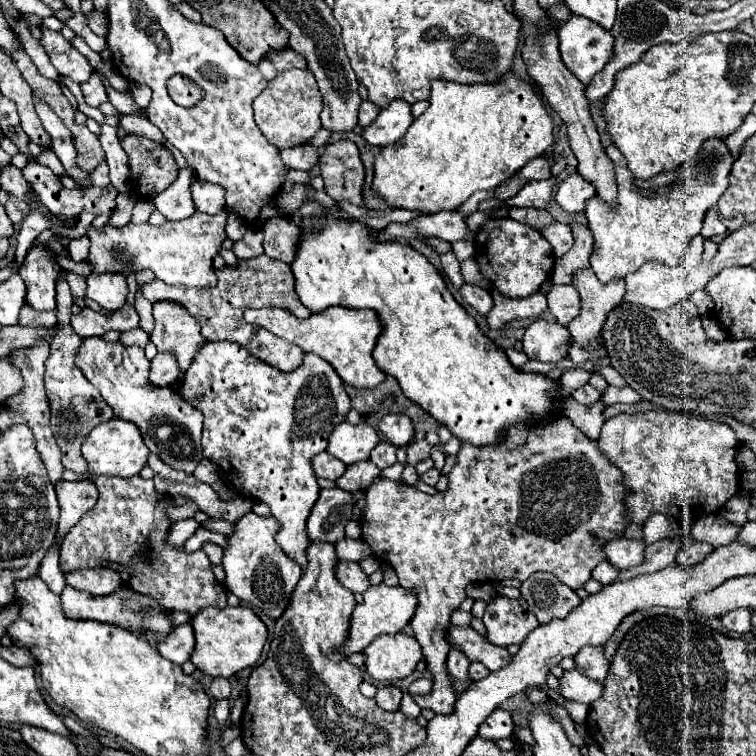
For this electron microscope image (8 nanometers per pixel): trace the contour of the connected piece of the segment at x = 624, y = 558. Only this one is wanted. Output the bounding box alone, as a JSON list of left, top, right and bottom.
[603,538,645,570]

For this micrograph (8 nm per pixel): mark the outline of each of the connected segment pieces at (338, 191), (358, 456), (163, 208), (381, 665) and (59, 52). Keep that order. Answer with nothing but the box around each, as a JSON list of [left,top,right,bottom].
[[319,140,365,206],[327,424,379,464],[151,166,195,220],[365,632,423,684],[41,28,91,82]]

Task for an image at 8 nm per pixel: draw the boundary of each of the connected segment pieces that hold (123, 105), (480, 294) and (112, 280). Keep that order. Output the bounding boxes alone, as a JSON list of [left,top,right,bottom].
[[99,74,145,114],[459,284,493,316],[87,274,127,310]]

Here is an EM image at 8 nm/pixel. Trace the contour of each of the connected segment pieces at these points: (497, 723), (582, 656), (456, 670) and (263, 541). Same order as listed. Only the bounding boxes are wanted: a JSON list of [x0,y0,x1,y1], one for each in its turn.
[[479,708,513,742],[575,646,611,682],[447,646,469,680],[223,512,301,620]]

